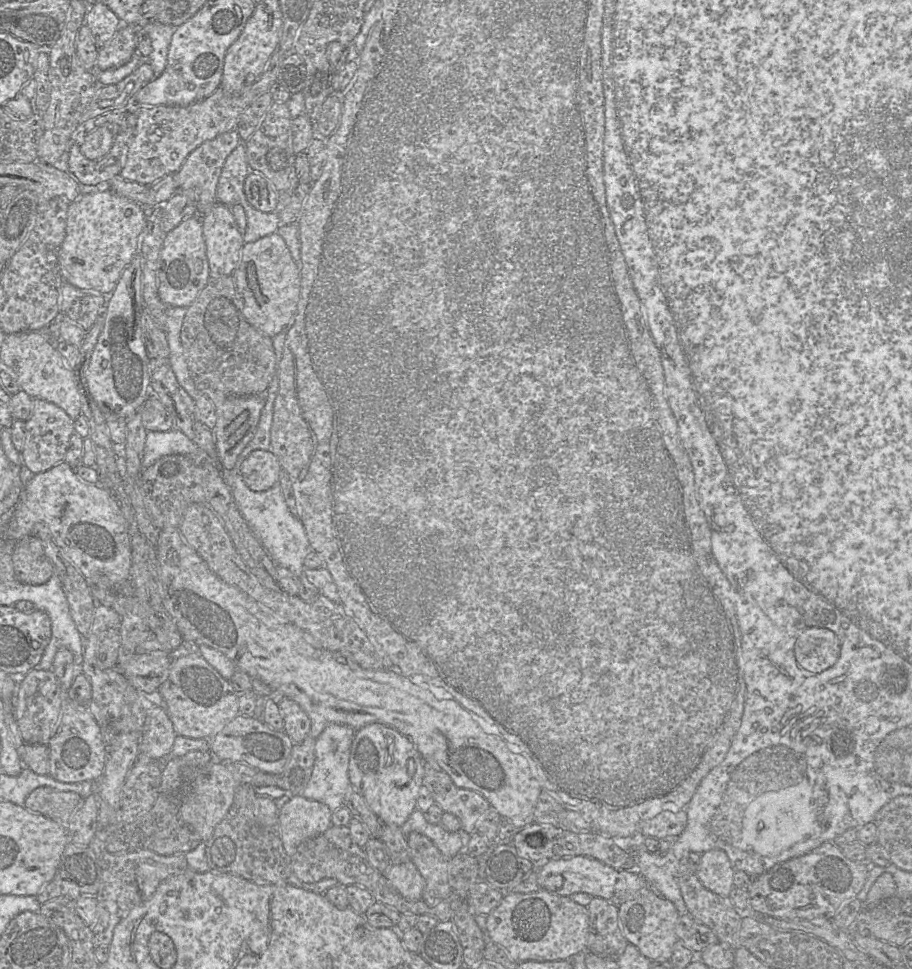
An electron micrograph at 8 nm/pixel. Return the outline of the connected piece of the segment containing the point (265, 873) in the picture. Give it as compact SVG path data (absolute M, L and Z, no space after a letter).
M240 784L233 803L223 820L215 827L205 843L205 856L209 872L226 873L261 884L285 884L290 875L291 856L284 847L278 825L264 826L254 815L257 794L249 784Z

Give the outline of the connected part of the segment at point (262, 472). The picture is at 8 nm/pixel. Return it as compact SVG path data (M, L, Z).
M256 450L244 460L239 474L252 491L263 492L279 484L281 471L281 465L271 451Z

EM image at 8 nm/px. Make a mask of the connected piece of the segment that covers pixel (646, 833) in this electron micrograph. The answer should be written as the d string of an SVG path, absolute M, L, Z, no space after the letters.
M685 810L678 812L663 811L652 819L642 823L640 838L654 837L657 839L673 836L678 837L687 825Z

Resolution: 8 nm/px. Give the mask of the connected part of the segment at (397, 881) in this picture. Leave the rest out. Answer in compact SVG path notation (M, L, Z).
M411 861L400 864L392 863L382 874L404 898L408 900L422 900L425 882Z

